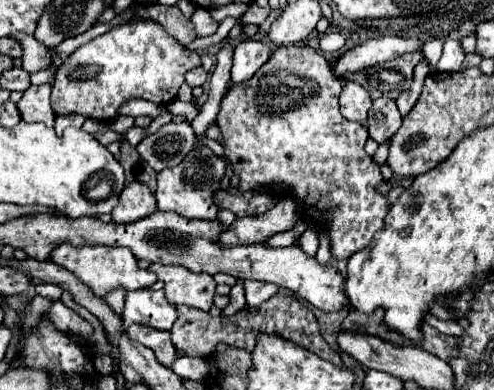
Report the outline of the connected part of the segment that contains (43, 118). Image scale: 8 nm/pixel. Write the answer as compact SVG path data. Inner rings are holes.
M45 83L45 85L31 85L31 87L23 93L21 101L17 103L23 121L27 121L27 123L37 123L37 121L41 121L41 123L45 123L47 127L53 127L55 115L53 115L53 111L51 111L51 101L49 101L51 89L53 89L53 87L51 87L49 83Z

